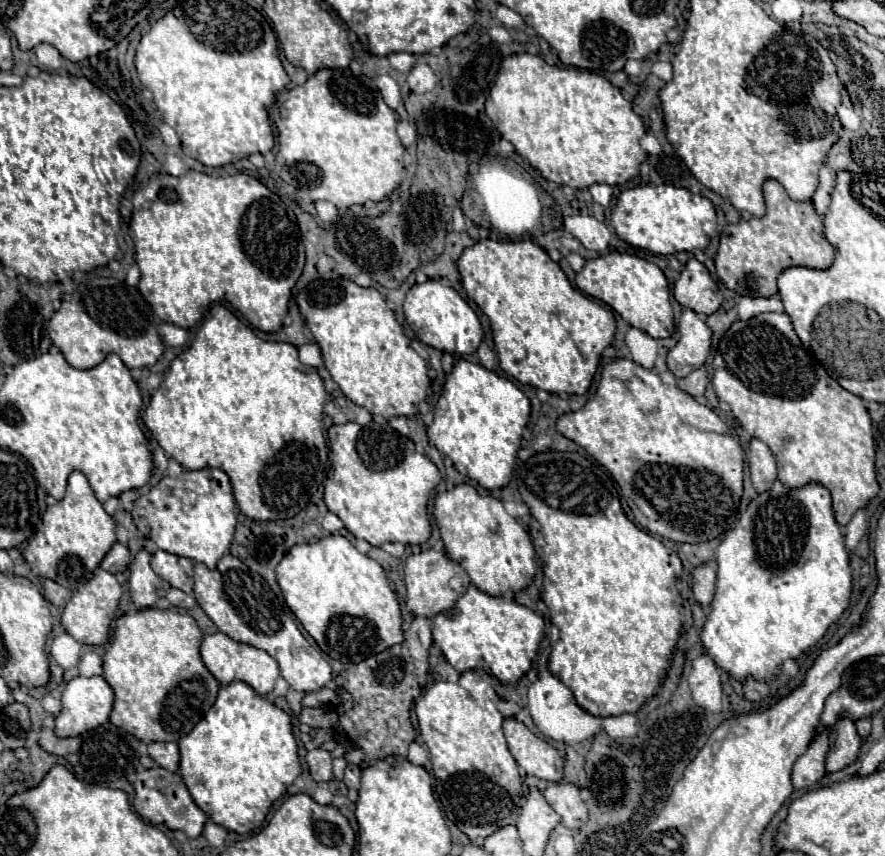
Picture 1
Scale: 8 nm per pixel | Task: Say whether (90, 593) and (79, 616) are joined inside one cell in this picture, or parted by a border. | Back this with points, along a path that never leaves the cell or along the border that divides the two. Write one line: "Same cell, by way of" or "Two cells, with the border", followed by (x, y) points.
Same cell, by way of (92, 608)

